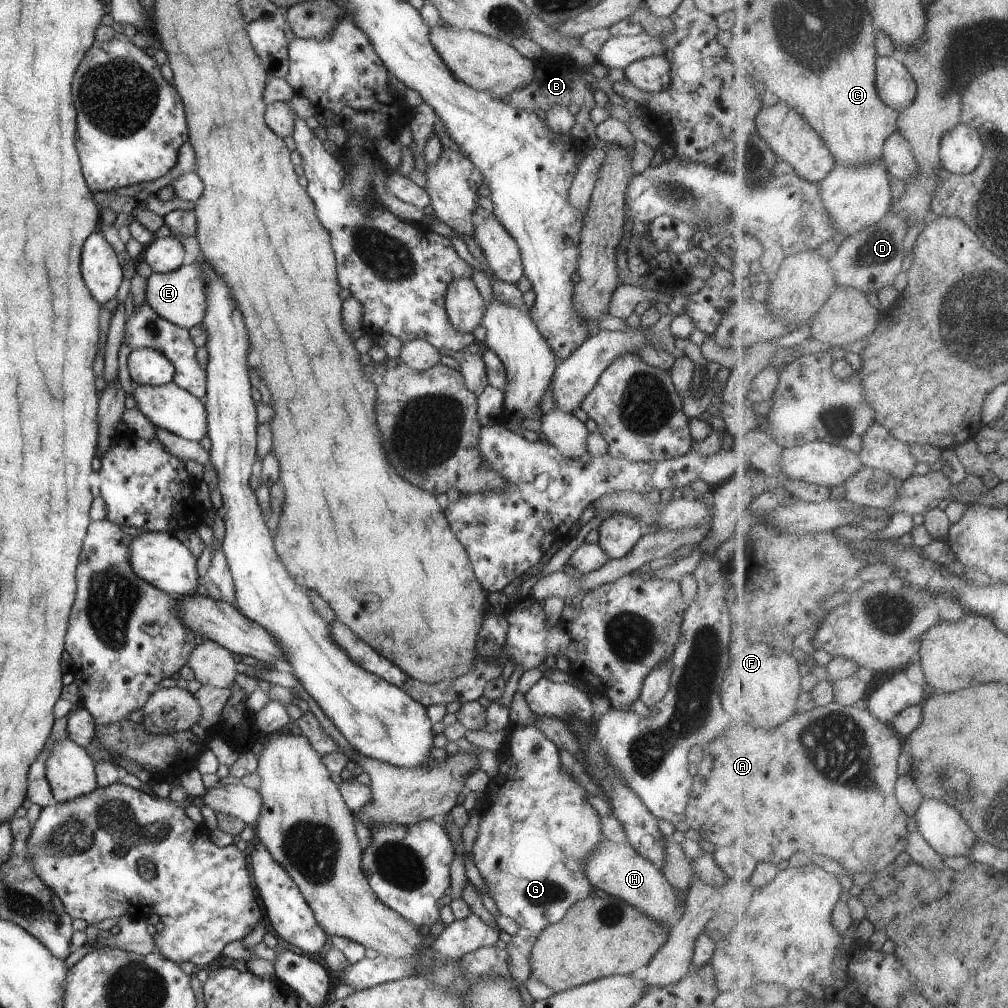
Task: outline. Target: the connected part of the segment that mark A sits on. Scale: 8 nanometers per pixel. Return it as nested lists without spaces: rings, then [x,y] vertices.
[[[837,700],[828,706],[817,706],[810,712],[799,712],[790,719],[788,724],[774,730],[758,728],[754,725],[736,726],[732,724],[715,741],[703,747],[705,759],[698,764],[698,772],[693,777],[684,821],[689,828],[698,830],[702,838],[710,841],[714,848],[737,847],[738,850],[742,850],[746,847],[759,861],[780,864],[784,860],[790,861],[795,854],[804,851],[811,857],[816,855],[832,857],[848,867],[852,874],[883,871],[894,864],[902,852],[907,852],[909,836],[912,834],[908,830],[909,814],[904,810],[897,795],[897,784],[902,776],[900,756],[906,745],[902,734],[894,726],[888,725],[879,716],[876,716],[869,708],[861,710],[855,705],[844,706]]]

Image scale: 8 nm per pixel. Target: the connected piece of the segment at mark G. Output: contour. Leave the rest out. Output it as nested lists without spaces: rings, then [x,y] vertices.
[[[534,725],[508,729],[500,739],[507,741],[508,758],[500,761],[496,776],[482,786],[481,821],[471,858],[499,914],[539,934],[548,925],[559,923],[566,911],[576,901],[588,897],[595,887],[586,876],[585,864],[597,845],[605,839],[601,816],[590,805],[588,792],[576,782],[573,772],[563,769],[559,748],[541,730]]]

